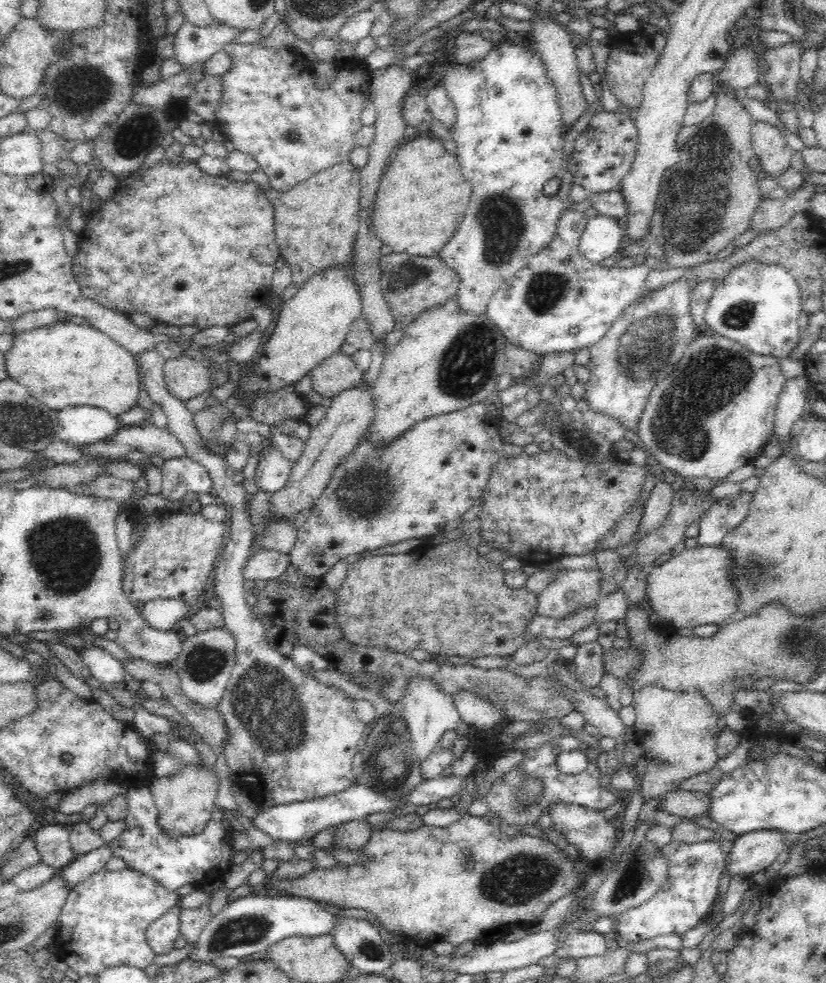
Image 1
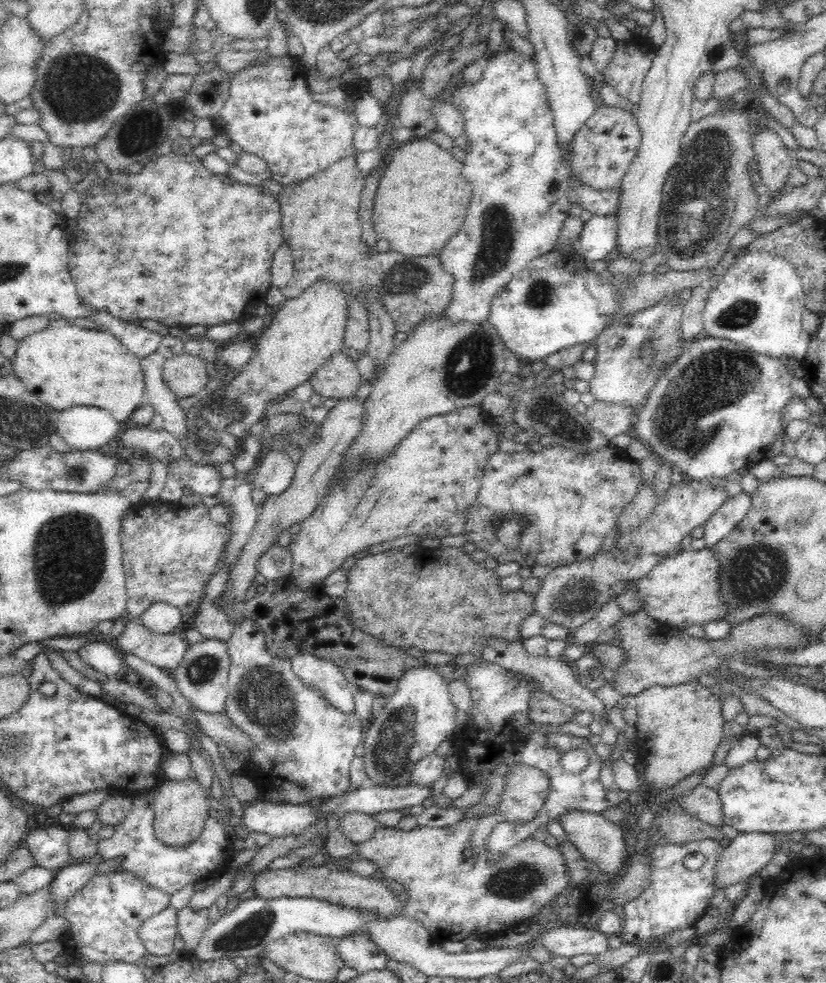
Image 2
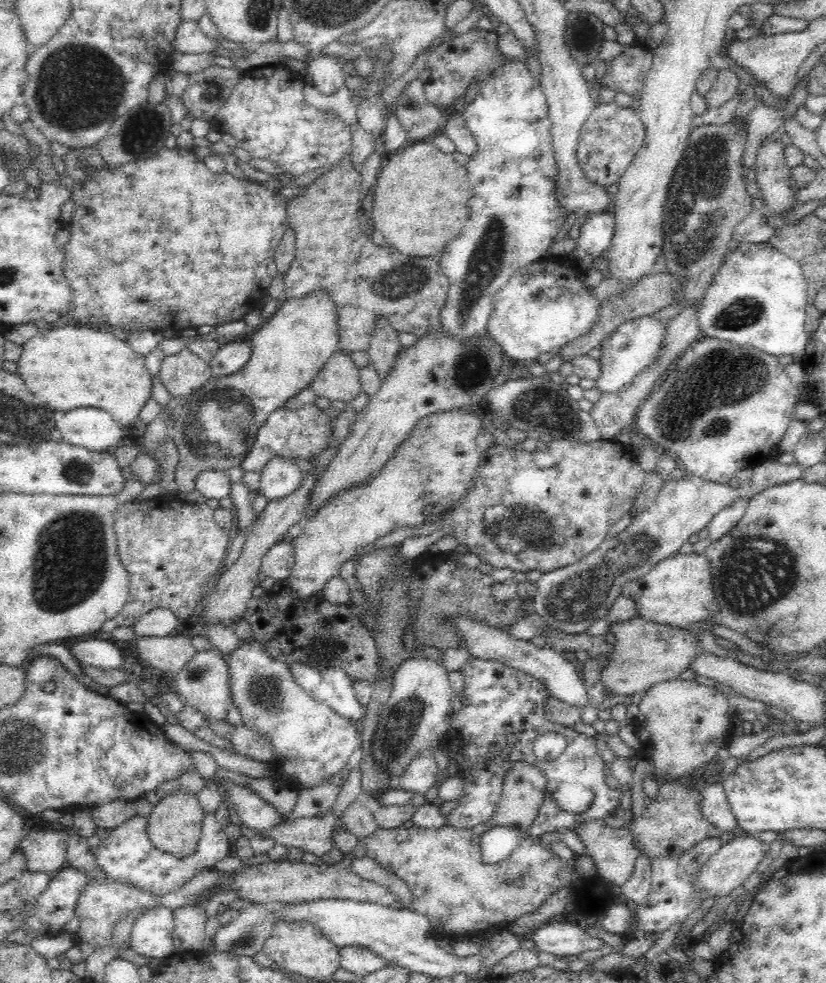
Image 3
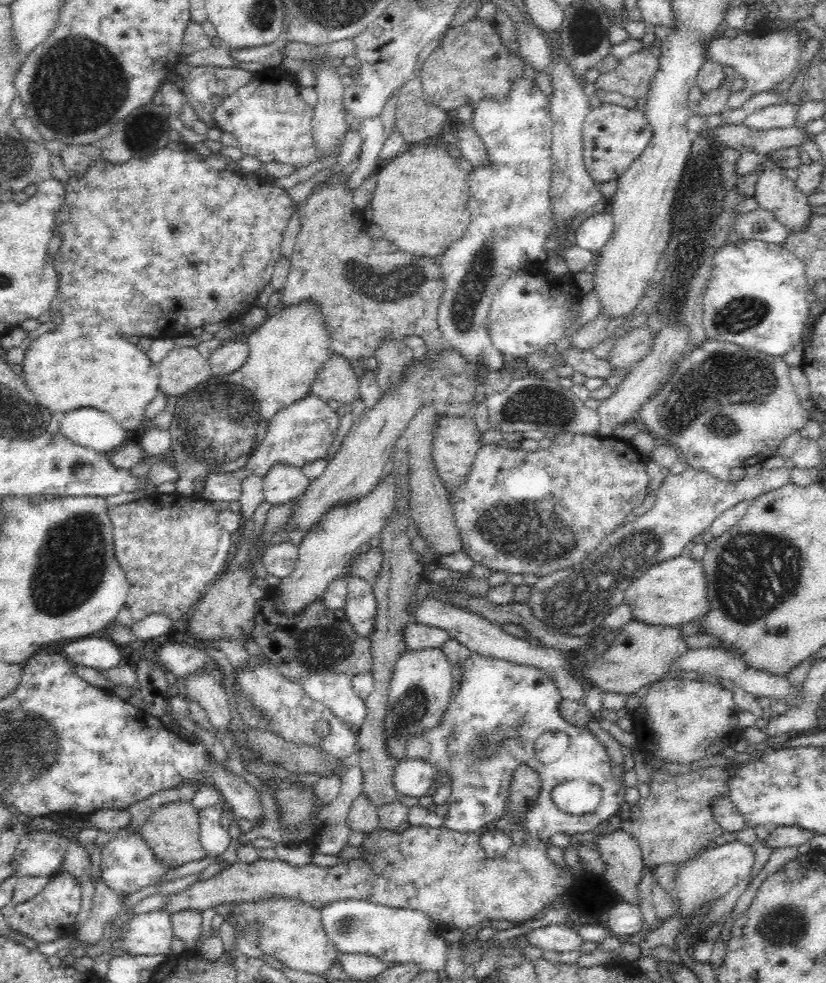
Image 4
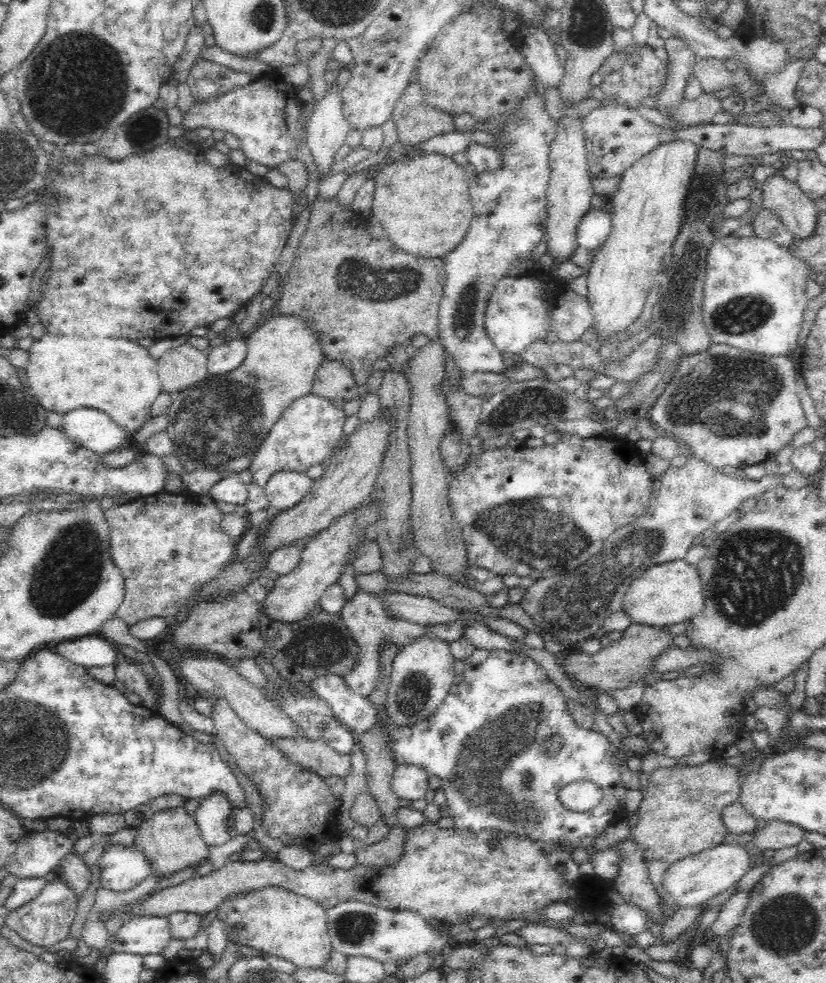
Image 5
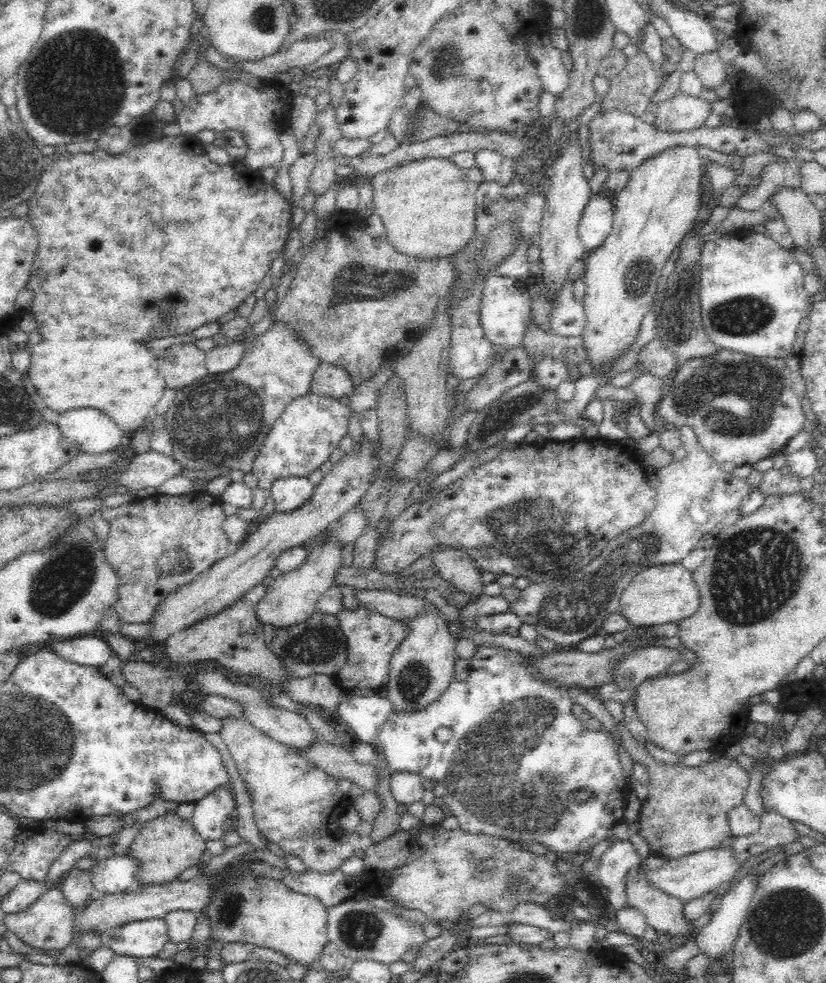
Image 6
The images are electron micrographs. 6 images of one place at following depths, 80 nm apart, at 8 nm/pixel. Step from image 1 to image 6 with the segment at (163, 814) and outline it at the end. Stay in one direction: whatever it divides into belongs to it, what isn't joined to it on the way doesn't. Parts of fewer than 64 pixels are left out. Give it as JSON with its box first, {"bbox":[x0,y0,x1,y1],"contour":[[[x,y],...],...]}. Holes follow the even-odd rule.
{"bbox":[127,810,207,885],"contour":[[[174,810],[142,825],[142,830],[127,850],[128,854],[138,859],[140,865],[137,883],[150,885],[170,883],[183,870],[198,865],[200,861],[207,858],[206,840],[196,832],[191,820],[178,816]]]}

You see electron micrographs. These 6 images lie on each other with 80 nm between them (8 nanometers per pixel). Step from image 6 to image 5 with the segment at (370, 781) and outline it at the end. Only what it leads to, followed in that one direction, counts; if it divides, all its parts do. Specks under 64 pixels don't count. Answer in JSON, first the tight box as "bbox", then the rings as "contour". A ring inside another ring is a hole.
{"bbox":[266,738,351,776],"contour":[[[266,738],[282,751],[292,763],[306,771],[322,776],[346,776],[350,770],[351,755],[334,752],[324,739]]]}

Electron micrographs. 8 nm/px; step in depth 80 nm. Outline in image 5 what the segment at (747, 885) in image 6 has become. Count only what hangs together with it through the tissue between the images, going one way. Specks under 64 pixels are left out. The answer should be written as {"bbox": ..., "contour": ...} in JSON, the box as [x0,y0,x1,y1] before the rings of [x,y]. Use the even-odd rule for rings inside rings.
{"bbox":[706,892,749,938],"contour":[[[738,892],[731,896],[730,900],[721,907],[718,919],[711,928],[706,931],[706,937],[722,938],[733,932],[738,922],[742,919],[746,906],[749,904],[749,892]]]}

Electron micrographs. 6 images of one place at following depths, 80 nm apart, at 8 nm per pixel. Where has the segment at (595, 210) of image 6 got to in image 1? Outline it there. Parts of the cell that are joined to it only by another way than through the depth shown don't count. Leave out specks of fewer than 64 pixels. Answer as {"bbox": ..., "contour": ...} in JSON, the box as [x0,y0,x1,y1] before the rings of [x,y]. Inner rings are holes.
{"bbox":[579,213,624,263],"contour":[[[599,213],[589,218],[579,240],[580,254],[592,263],[600,263],[609,256],[620,254],[624,229],[624,225],[614,218]]]}

